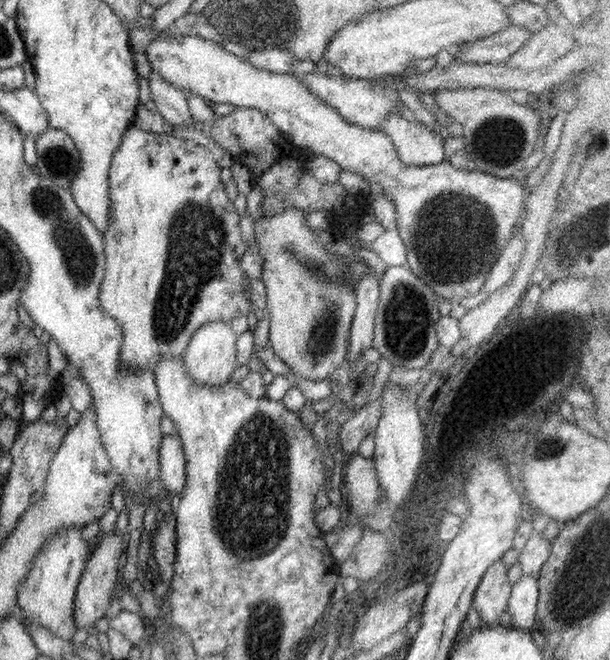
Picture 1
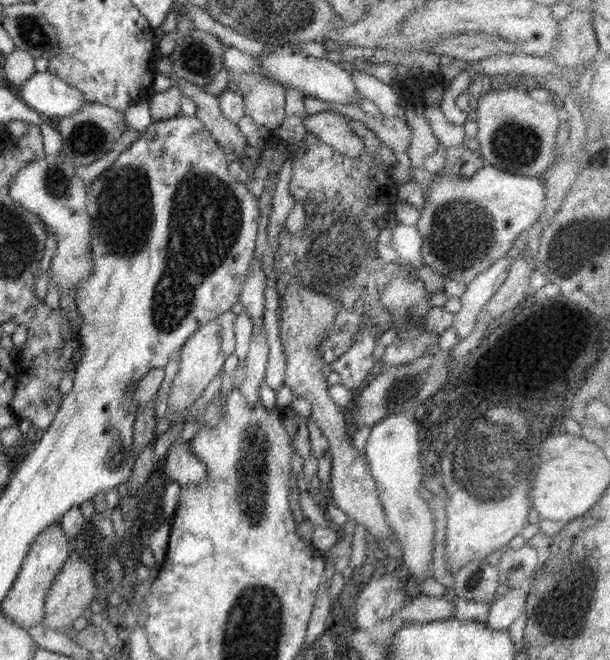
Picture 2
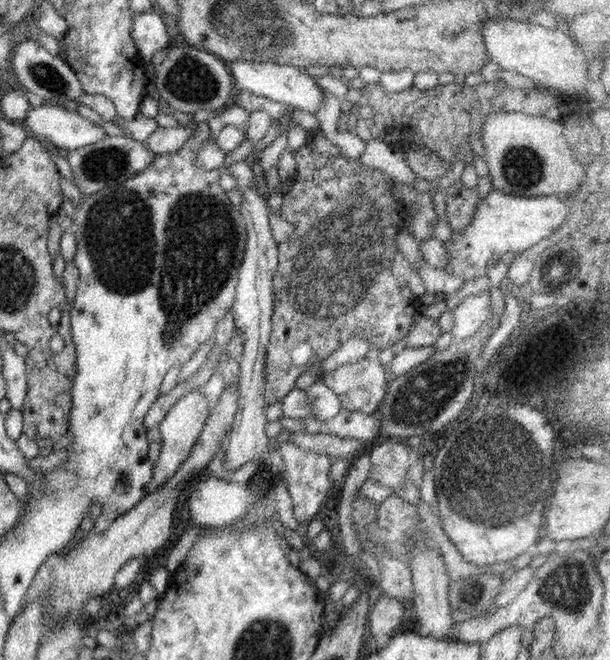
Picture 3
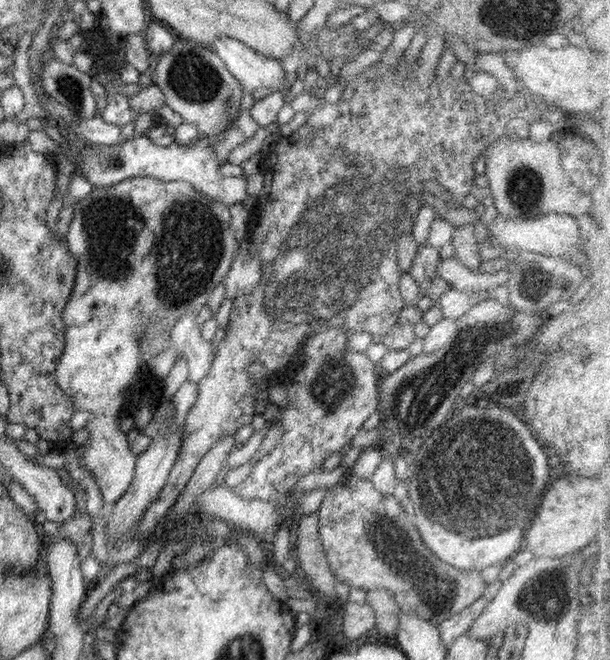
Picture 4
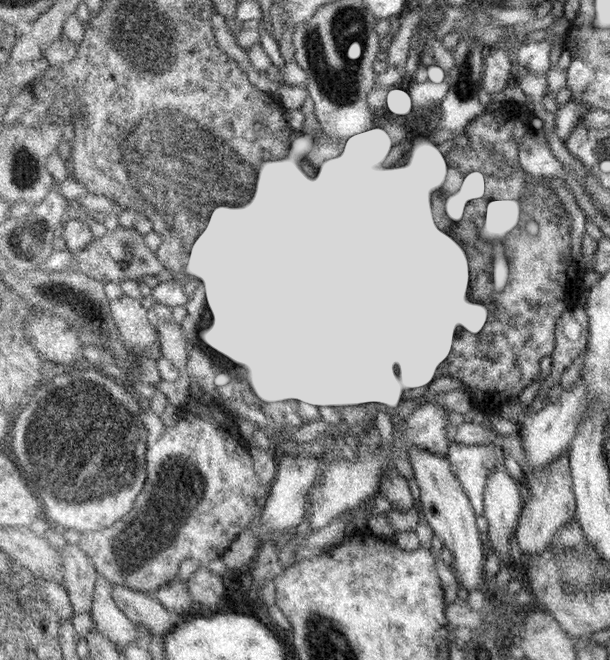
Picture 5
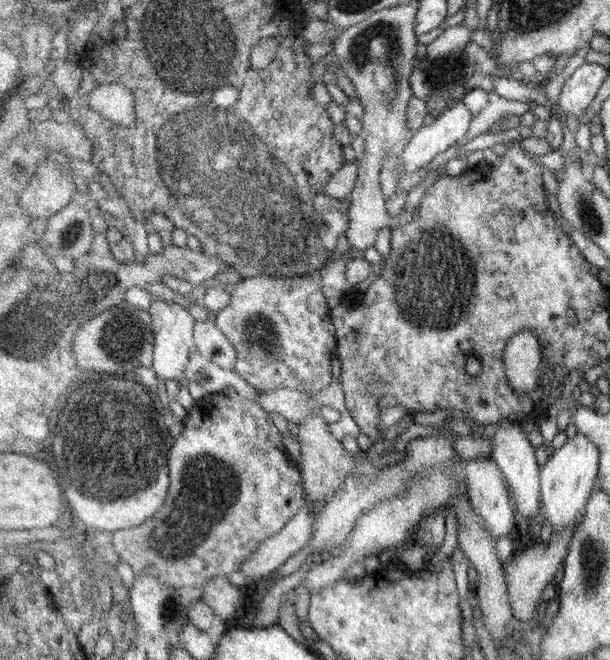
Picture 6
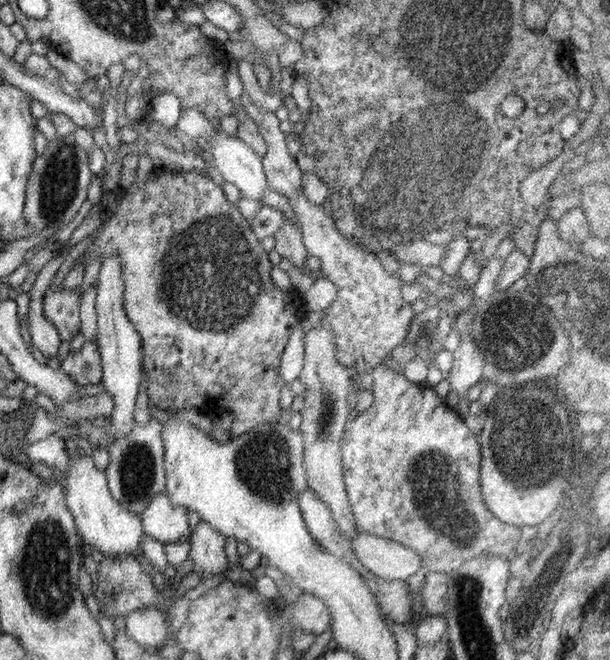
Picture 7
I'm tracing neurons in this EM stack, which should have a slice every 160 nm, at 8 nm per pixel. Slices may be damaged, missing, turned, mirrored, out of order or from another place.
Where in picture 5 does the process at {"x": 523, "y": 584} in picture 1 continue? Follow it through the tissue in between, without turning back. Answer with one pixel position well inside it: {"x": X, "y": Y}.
{"x": 106, "y": 618}

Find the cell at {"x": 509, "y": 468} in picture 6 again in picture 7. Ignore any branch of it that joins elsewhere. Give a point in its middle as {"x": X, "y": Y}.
{"x": 118, "y": 340}

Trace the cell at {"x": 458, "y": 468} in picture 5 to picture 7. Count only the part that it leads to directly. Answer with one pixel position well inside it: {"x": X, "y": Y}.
{"x": 162, "y": 521}

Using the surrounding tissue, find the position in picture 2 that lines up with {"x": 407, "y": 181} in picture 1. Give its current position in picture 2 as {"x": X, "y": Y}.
{"x": 415, "y": 176}

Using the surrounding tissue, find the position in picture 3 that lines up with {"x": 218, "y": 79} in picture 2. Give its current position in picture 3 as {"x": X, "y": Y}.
{"x": 212, "y": 105}

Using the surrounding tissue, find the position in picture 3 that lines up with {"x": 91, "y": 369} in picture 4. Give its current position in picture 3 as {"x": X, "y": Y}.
{"x": 107, "y": 373}

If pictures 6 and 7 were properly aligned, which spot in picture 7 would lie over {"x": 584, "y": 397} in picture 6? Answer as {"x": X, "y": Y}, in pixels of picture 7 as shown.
{"x": 55, "y": 391}

